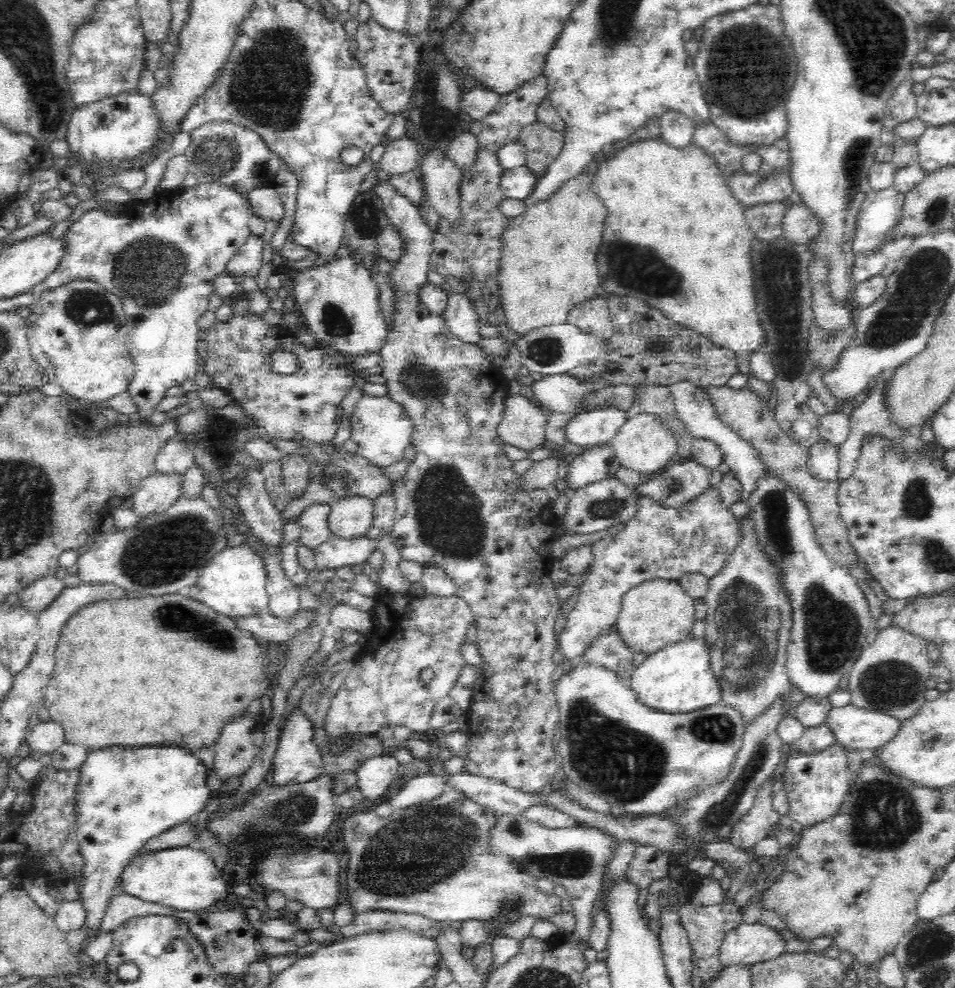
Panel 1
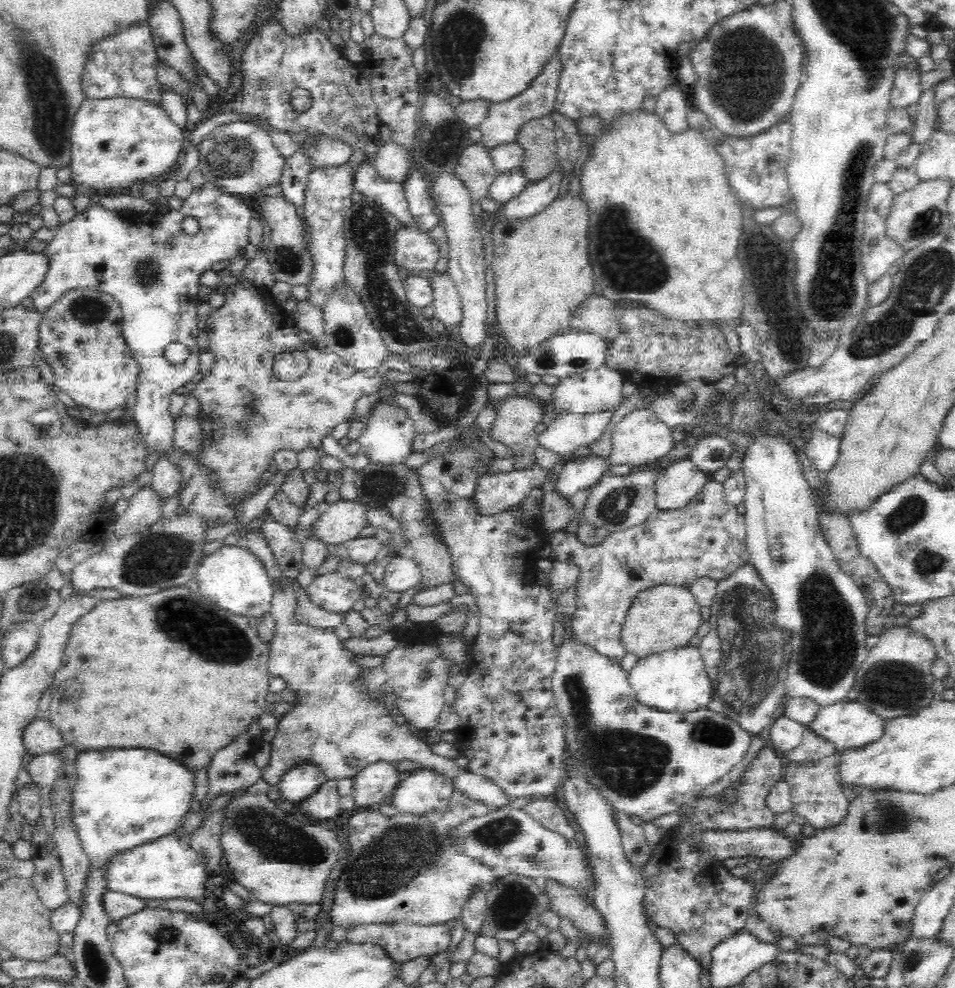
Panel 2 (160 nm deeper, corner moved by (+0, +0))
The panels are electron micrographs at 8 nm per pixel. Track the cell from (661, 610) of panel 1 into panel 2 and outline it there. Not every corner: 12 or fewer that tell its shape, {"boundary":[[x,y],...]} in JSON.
{"boundary":[[689,589],[637,592],[622,649],[645,658],[688,645],[702,622]]}

